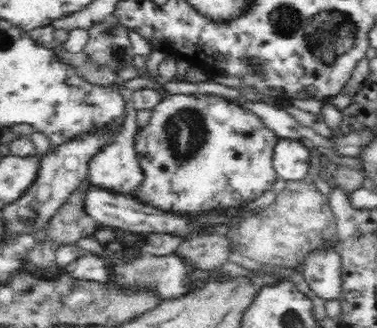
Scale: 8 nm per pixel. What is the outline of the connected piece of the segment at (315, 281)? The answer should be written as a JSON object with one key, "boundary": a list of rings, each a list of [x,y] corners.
{"boundary":[[[332,246],[330,250],[322,250],[322,252],[319,252],[319,249],[315,249],[305,256],[301,277],[302,286],[311,295],[323,298],[325,301],[338,300],[342,294],[341,268],[341,258],[337,255],[335,246]]]}

